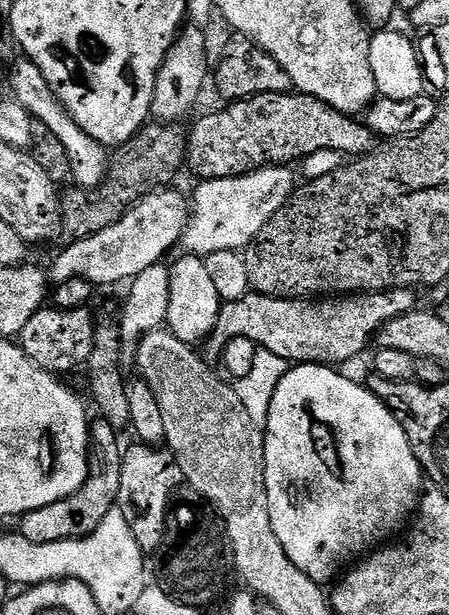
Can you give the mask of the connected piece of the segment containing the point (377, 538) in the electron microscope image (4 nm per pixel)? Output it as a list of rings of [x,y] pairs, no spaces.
[[[299,363],[291,366],[287,375],[276,385],[264,428],[266,437],[264,481],[268,489],[268,517],[272,517],[272,530],[276,533],[276,541],[283,546],[288,560],[292,561],[293,565],[296,565],[296,568],[312,581],[321,585],[327,585],[330,582],[333,584],[355,561],[361,560],[379,545],[393,540],[411,522],[412,516],[417,512],[418,501],[424,494],[424,486],[422,487],[424,472],[414,456],[414,450],[400,421],[396,421],[396,417],[387,409],[386,404],[381,403],[371,393],[369,386],[362,384],[361,387],[360,384],[353,383],[348,376],[341,375],[338,371],[341,370],[320,363]]]

